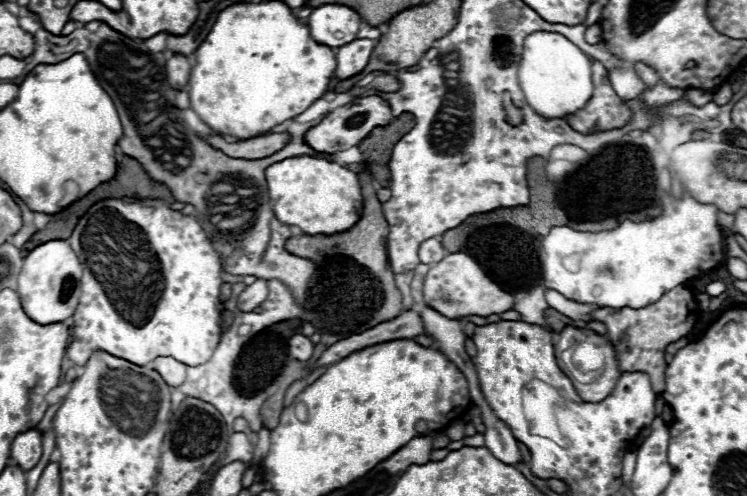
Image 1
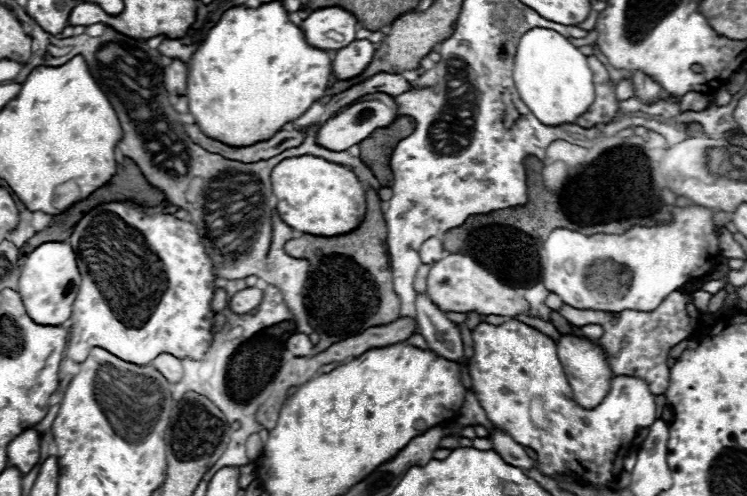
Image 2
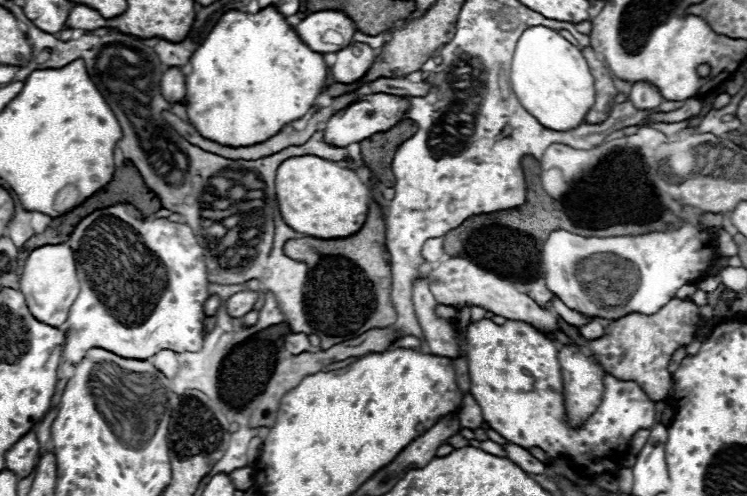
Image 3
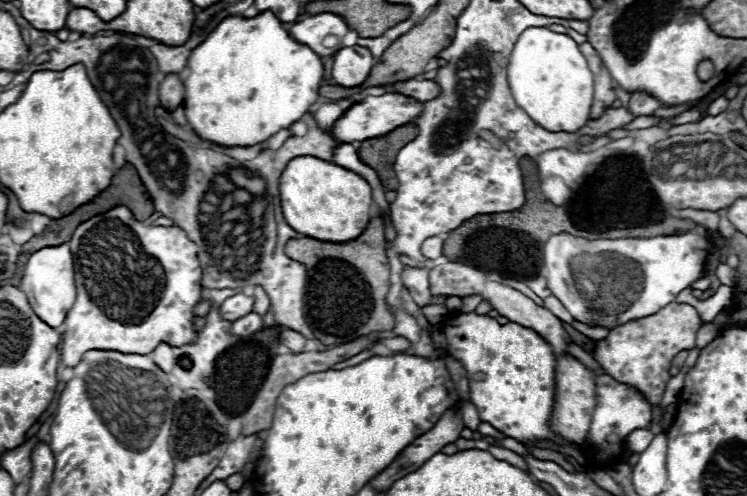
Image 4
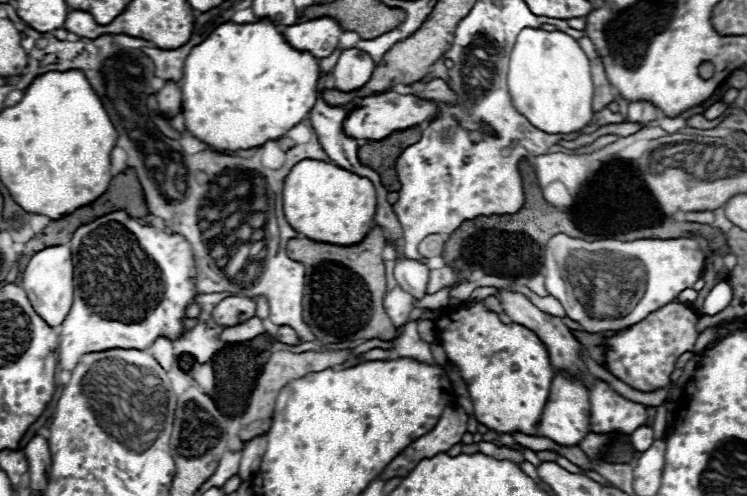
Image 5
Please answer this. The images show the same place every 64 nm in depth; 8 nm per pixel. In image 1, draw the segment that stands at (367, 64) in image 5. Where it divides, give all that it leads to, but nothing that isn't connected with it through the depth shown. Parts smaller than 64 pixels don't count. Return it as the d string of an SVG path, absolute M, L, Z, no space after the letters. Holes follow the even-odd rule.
M356 38L354 42L340 46L336 52L336 70L334 76L340 80L350 78L366 68L366 62L370 62L370 54L374 50L376 42L368 38Z

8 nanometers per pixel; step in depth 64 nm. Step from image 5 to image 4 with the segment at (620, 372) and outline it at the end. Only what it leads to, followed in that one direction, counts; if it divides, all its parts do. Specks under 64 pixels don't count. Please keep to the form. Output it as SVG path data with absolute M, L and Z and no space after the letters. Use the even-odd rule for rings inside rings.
M670 302L668 306L664 306L662 310L658 310L652 316L646 316L646 318L640 318L640 320L632 320L628 324L612 328L610 334L604 340L596 342L596 350L594 350L592 356L618 382L620 380L622 382L630 382L638 390L666 388L666 382L670 380L672 358L680 350L694 348L696 332L698 332L700 326L702 326L702 320L700 320L698 312L692 306ZM604 358L608 358L606 360L608 368L606 368ZM624 358L630 358L630 360L624 360ZM632 358L638 358L638 360L632 360ZM620 362L640 362L640 364L634 364L630 370L626 370L626 374L622 370L622 378L620 378ZM624 376L628 376L628 378L624 378Z

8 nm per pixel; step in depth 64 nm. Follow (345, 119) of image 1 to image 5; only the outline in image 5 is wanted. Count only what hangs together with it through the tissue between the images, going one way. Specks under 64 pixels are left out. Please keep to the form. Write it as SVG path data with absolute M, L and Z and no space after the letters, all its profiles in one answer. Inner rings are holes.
M384 92L380 96L374 96L370 104L364 108L356 108L348 114L344 120L344 132L352 138L366 138L366 140L382 140L388 134L396 130L406 130L412 126L418 126L422 122L432 122L436 116L436 104L426 98L418 98L414 94L396 94L396 92Z

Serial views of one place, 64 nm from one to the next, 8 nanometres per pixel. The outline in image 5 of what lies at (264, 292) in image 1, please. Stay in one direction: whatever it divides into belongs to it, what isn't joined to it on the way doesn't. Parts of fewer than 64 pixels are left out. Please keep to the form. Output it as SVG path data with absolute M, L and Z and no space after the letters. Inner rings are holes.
M228 296L220 304L216 304L212 310L214 322L224 328L236 326L254 316L256 316L256 302L250 298L240 298L240 296Z

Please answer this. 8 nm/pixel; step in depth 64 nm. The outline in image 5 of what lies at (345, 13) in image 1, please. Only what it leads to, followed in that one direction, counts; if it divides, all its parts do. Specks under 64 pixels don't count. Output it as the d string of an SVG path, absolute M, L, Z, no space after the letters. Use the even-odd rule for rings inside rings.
M332 18L308 20L302 24L282 28L282 34L292 48L300 52L310 52L316 58L324 58L334 52L340 32L342 30L338 22Z

